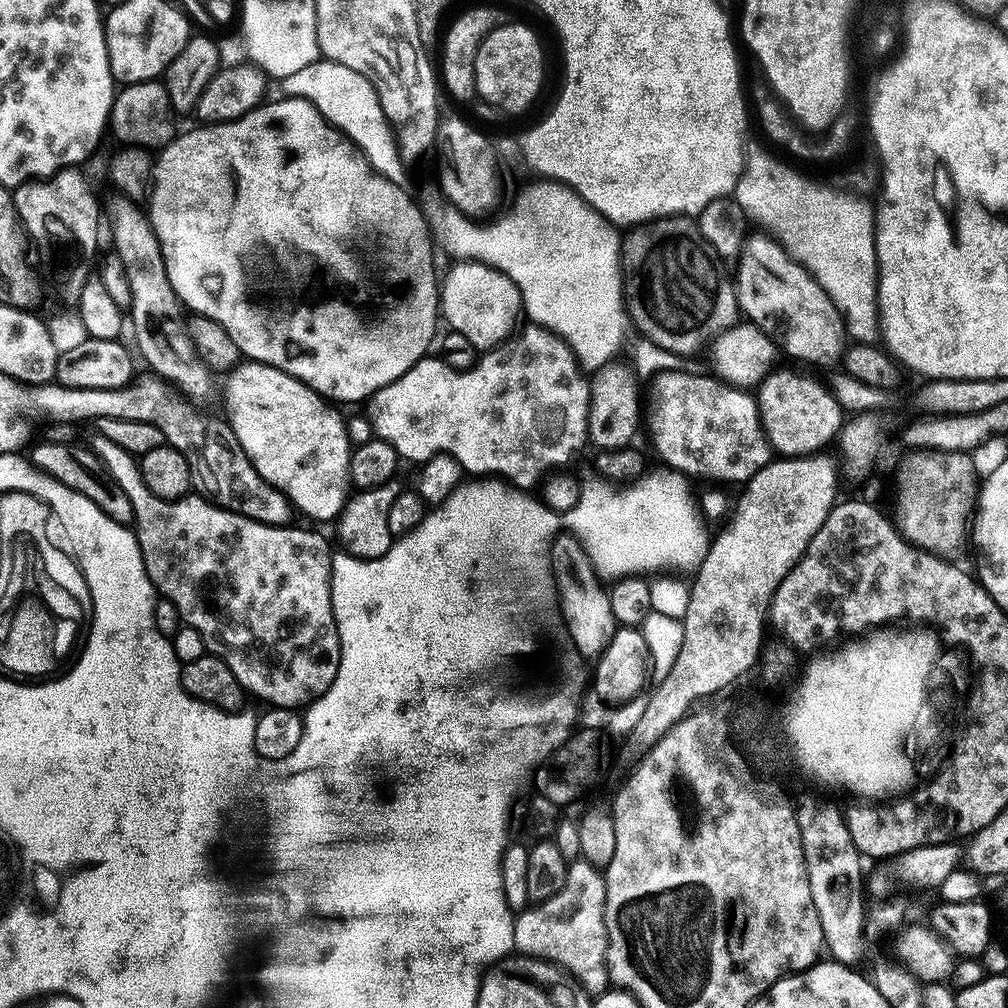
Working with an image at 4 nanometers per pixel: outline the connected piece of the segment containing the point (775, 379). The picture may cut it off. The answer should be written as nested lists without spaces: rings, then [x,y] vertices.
[[[780,368],[768,373],[766,379],[758,385],[758,403],[760,419],[764,423],[764,432],[773,449],[781,457],[811,456],[819,453],[828,443],[837,439],[845,423],[842,411],[831,387],[804,372],[795,372],[792,368]]]

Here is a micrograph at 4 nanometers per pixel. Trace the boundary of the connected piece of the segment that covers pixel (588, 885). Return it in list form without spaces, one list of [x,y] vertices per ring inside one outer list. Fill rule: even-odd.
[[[587,858],[573,859],[568,866],[566,882],[562,882],[562,890],[533,903],[515,917],[515,951],[528,958],[555,964],[589,994],[609,991],[605,902],[603,871]]]

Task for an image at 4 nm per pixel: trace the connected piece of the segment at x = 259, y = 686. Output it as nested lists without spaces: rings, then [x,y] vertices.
[[[99,442],[91,445],[90,451],[104,468],[114,478],[118,486],[122,486],[122,494],[130,498],[132,507],[132,519],[134,521],[134,531],[136,541],[142,554],[142,562],[146,566],[146,574],[150,582],[156,588],[157,593],[163,599],[174,602],[178,610],[181,621],[187,627],[198,630],[202,634],[202,642],[205,649],[211,655],[217,656],[234,674],[234,678],[244,689],[245,693],[257,696],[260,700],[265,700],[265,705],[274,708],[295,708],[303,709],[312,703],[334,682],[334,674],[338,674],[340,665],[340,643],[338,642],[338,626],[334,622],[334,610],[332,609],[332,569],[330,567],[330,547],[316,532],[311,532],[308,528],[292,528],[293,526],[281,526],[278,524],[263,524],[257,520],[251,520],[245,516],[239,516],[233,512],[227,512],[225,508],[219,508],[217,504],[209,502],[205,497],[199,494],[189,494],[180,497],[179,500],[163,500],[153,494],[148,489],[146,482],[140,473],[140,466],[137,457],[132,456],[122,446],[114,446],[107,442]]]

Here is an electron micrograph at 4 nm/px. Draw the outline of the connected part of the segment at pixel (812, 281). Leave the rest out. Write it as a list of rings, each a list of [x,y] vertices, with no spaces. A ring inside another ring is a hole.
[[[768,234],[763,235],[749,235],[738,253],[740,269],[736,272],[735,303],[751,323],[772,337],[794,359],[806,360],[810,364],[832,364],[835,360],[837,363],[846,347],[846,329],[840,312],[812,273],[784,248],[780,240]]]

